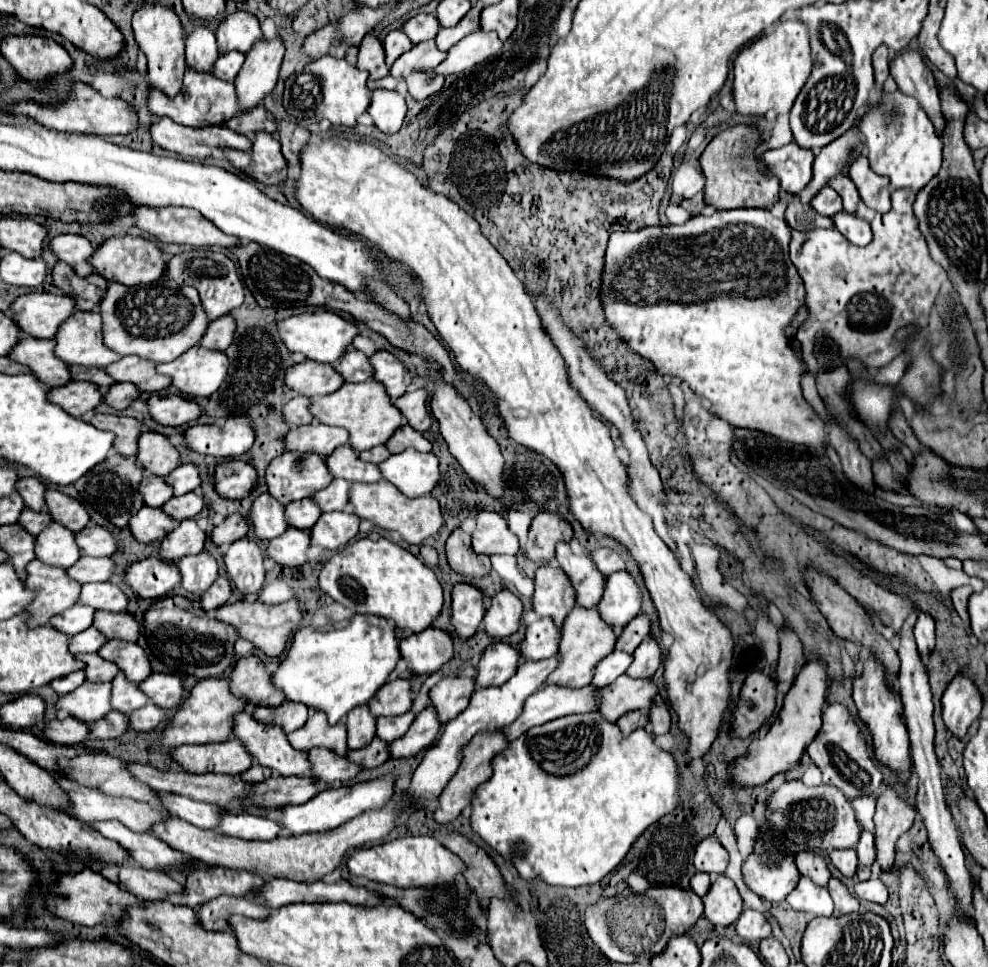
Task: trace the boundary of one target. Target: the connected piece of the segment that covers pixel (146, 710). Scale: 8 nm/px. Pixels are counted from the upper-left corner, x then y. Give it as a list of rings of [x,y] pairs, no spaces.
[[[147,703],[145,707],[141,707],[129,715],[129,727],[135,731],[151,731],[161,721],[163,721],[163,709],[155,707],[153,703]]]

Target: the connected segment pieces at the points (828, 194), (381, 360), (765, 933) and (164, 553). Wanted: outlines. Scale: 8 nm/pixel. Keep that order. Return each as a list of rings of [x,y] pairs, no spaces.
[[[825,185],[823,191],[819,191],[819,193],[811,199],[811,207],[813,207],[817,213],[825,215],[825,217],[833,217],[835,213],[843,211],[841,199],[839,199],[837,191],[833,191],[829,185]]]
[[[377,351],[375,355],[369,357],[369,363],[373,367],[373,379],[383,383],[391,399],[401,397],[407,391],[405,379],[409,377],[409,373],[403,367],[403,363],[397,361],[395,355],[391,355],[389,351]]]
[[[745,909],[735,923],[735,929],[737,929],[737,935],[745,943],[757,943],[761,939],[771,937],[771,925],[767,923],[767,919],[763,915],[759,915],[759,911]]]
[[[191,519],[181,521],[177,529],[173,529],[159,545],[159,557],[167,563],[173,563],[185,555],[197,555],[203,551],[205,531]]]

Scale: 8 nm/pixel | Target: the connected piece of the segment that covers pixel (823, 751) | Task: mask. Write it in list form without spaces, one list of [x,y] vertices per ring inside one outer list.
[[[833,703],[823,709],[823,725],[809,745],[809,757],[823,773],[823,783],[841,789],[847,797],[879,795],[881,791],[881,771],[877,761],[865,747],[865,739],[859,727],[853,723],[847,707]]]

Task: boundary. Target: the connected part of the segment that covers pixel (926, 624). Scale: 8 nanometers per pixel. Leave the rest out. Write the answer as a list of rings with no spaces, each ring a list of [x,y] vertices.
[[[919,613],[915,625],[915,641],[921,655],[931,655],[935,647],[935,621],[927,613]]]

